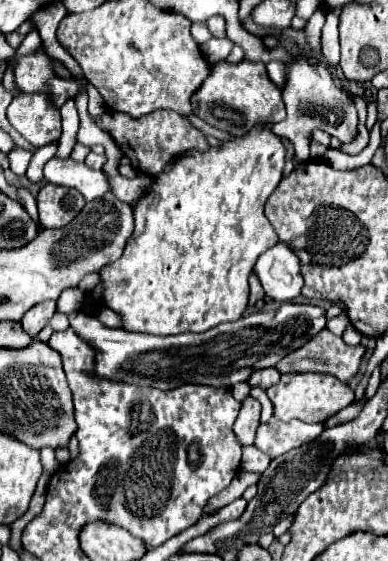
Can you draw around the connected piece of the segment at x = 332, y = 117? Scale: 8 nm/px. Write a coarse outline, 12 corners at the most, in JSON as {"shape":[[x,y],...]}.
{"shape":[[318,59],[288,67],[274,133],[308,159],[312,129],[352,143],[358,111]]}

